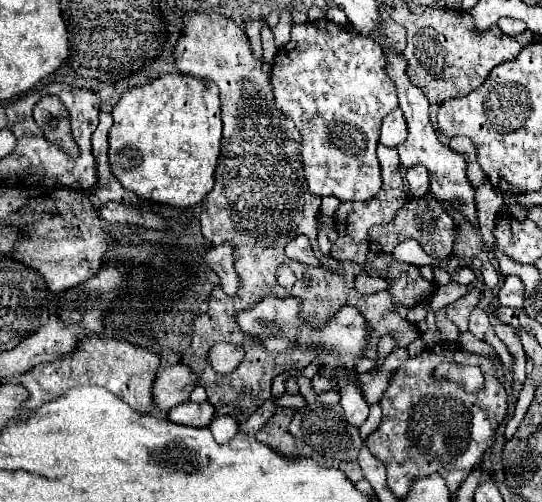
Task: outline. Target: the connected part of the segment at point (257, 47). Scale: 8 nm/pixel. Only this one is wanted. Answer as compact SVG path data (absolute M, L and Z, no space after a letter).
M248 21L244 23L244 31L250 39L250 49L252 49L252 55L256 59L262 59L262 43L260 43L260 27L262 23L260 21Z

